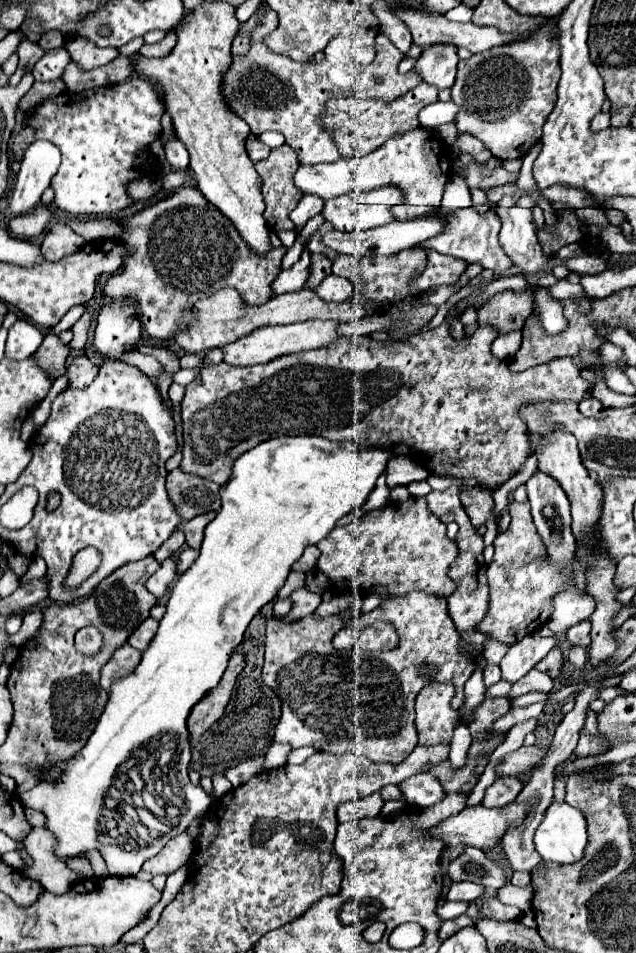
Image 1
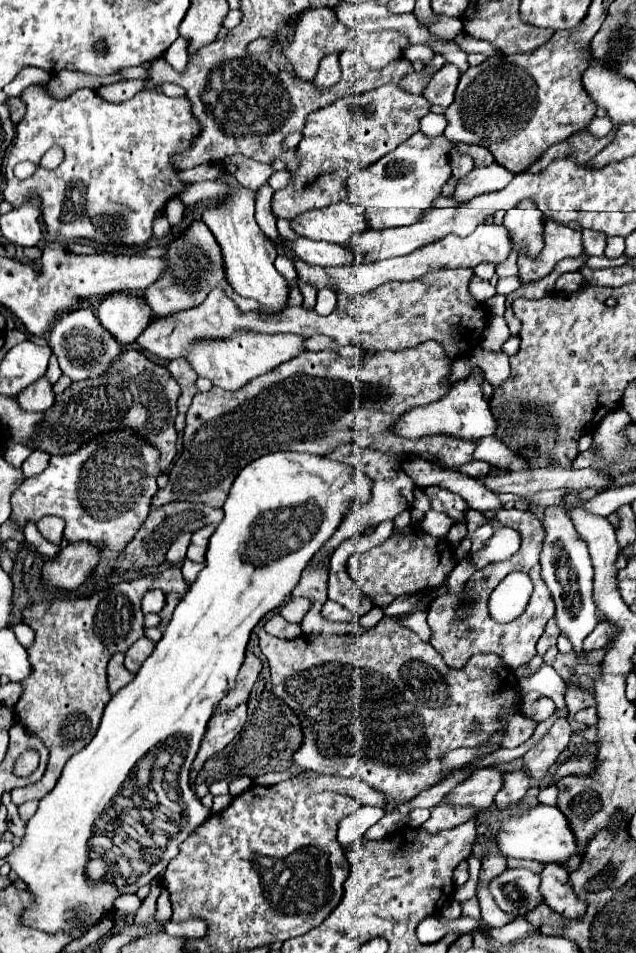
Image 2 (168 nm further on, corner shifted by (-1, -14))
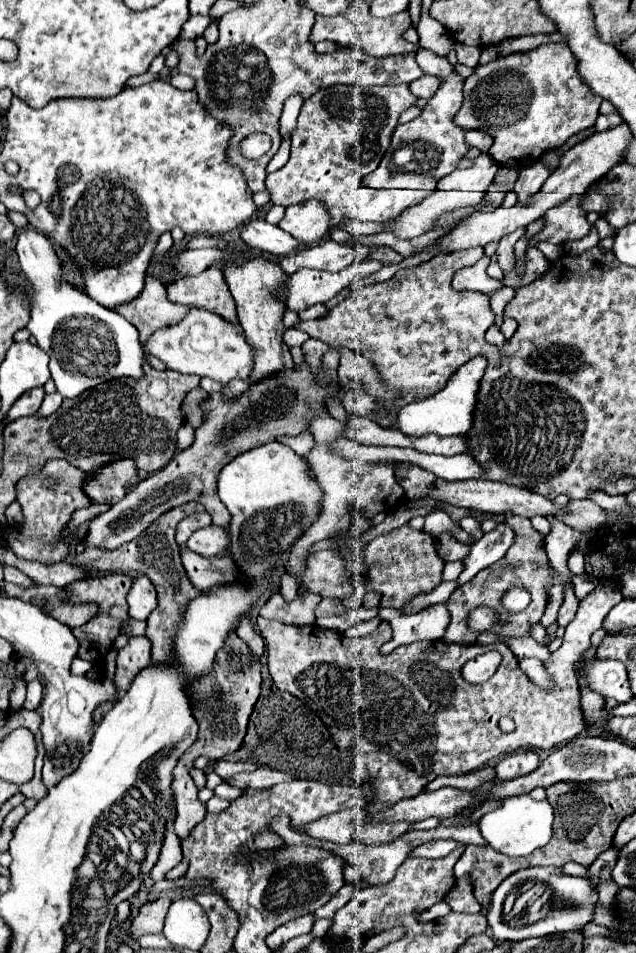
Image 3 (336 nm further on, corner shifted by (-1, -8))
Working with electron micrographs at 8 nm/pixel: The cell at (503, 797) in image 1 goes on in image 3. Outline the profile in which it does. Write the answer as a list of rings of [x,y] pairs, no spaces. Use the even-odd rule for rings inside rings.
[[[533,750],[527,752],[517,752],[517,754],[507,754],[497,766],[497,780],[513,780],[519,776],[525,776],[539,766],[539,754]]]

